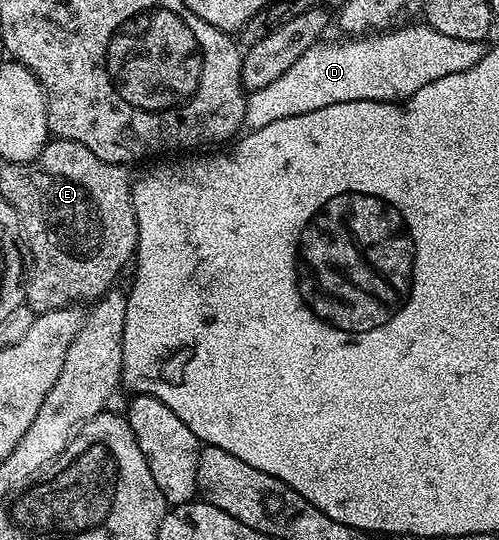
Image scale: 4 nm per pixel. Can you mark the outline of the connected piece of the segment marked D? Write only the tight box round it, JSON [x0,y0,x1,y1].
[246,24,483,129]

